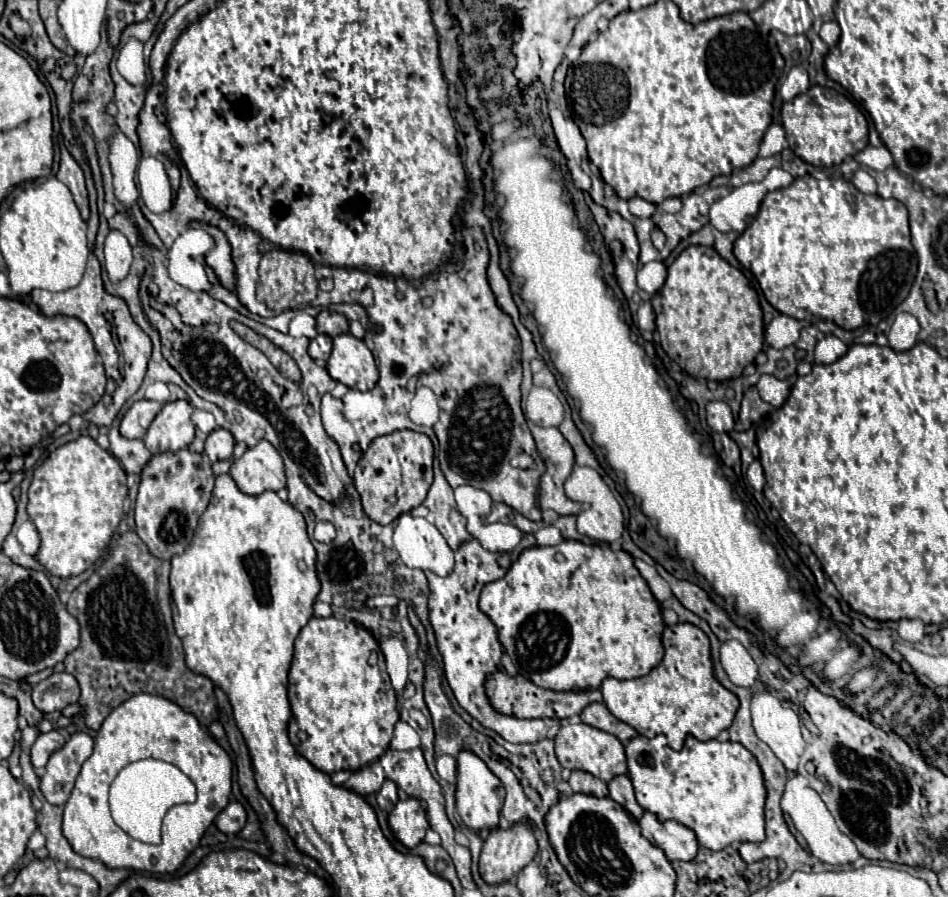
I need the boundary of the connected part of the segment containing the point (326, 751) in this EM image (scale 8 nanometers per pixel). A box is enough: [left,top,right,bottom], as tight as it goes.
[289,616,399,774]

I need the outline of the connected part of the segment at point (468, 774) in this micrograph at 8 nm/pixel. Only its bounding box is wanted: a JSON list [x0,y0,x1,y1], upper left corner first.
[457,752,505,832]

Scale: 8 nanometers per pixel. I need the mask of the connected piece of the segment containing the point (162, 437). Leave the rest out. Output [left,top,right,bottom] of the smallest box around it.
[145,400,195,454]

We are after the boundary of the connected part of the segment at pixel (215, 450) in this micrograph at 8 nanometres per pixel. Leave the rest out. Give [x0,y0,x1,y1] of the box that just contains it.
[205,428,235,462]

